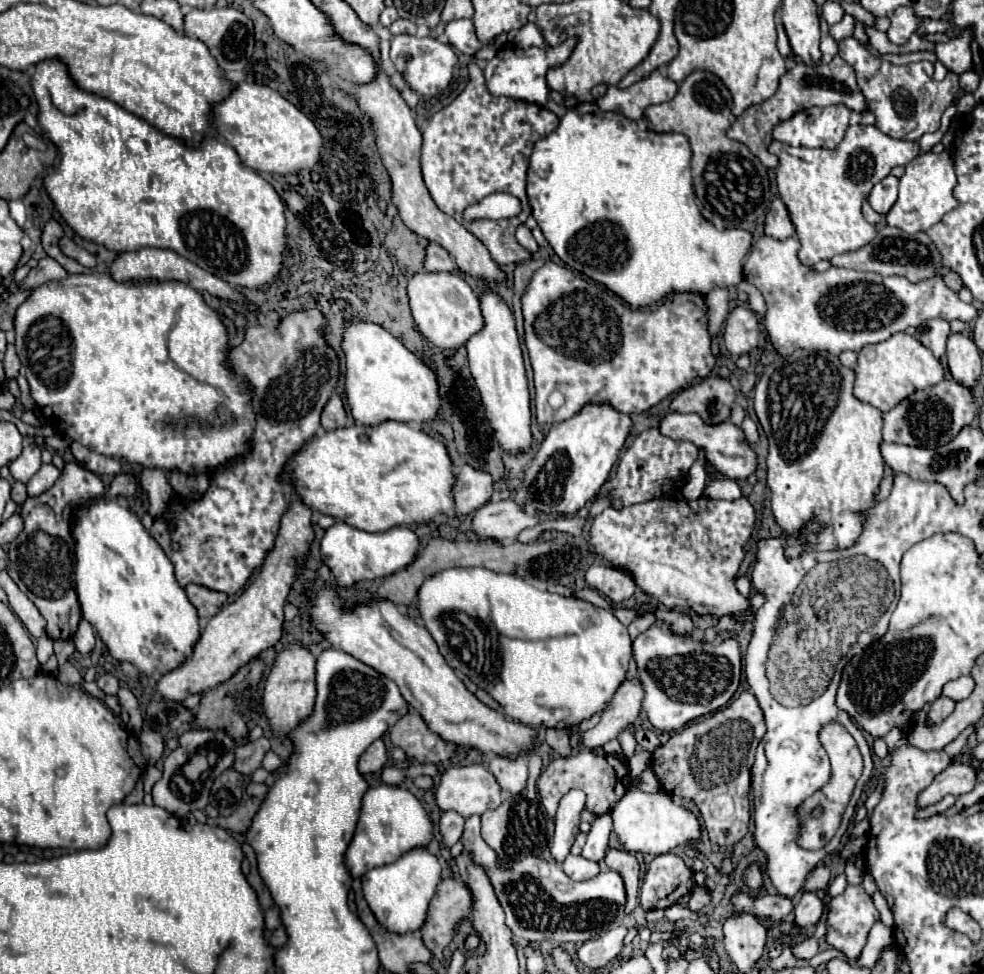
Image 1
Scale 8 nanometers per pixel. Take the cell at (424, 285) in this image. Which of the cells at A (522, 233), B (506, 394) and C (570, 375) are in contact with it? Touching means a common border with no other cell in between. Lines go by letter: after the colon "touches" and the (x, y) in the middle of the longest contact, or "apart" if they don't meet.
A: apart
B: touches (483, 322)
C: apart

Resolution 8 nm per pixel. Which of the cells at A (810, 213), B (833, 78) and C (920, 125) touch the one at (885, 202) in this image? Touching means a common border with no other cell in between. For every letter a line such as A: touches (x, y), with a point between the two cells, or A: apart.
A: touches (875, 184)
B: apart
C: apart

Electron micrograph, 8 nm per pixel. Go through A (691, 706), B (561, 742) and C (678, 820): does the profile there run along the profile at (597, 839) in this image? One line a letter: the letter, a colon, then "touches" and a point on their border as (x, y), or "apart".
A: apart
B: apart
C: touches (612, 820)

